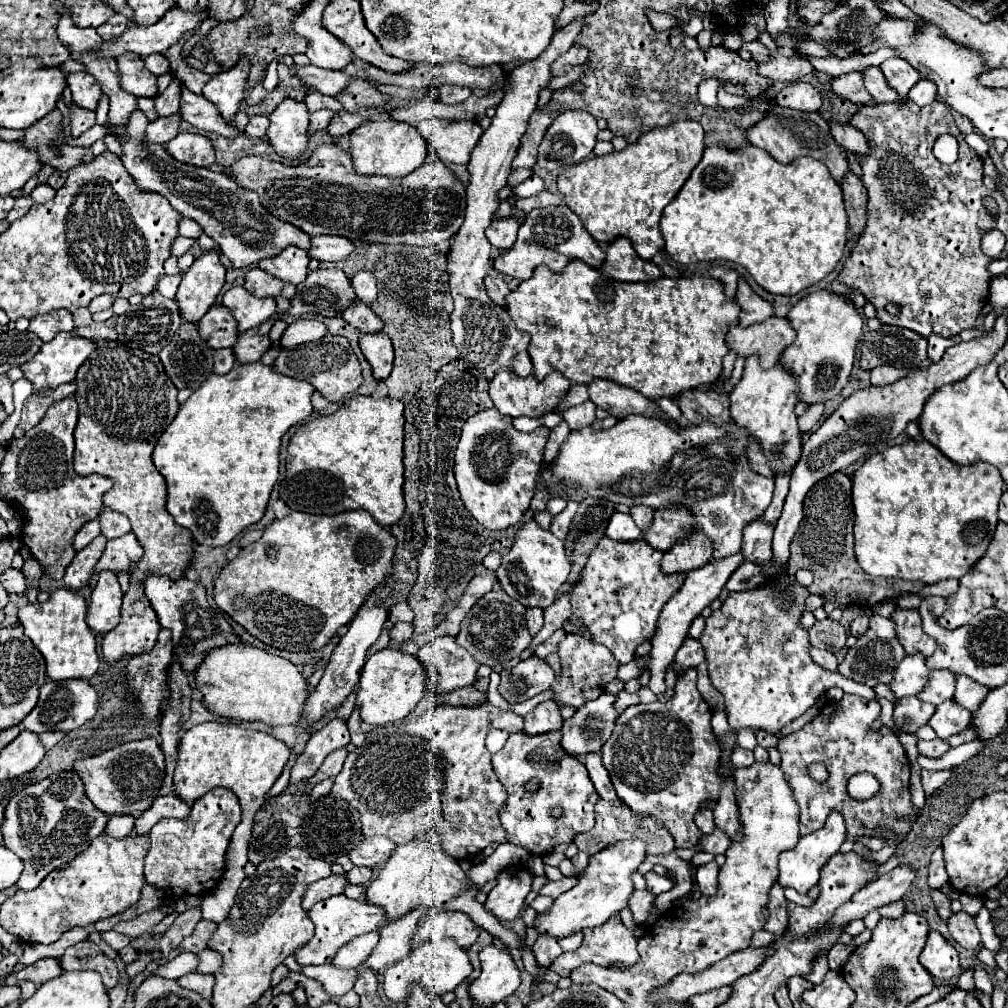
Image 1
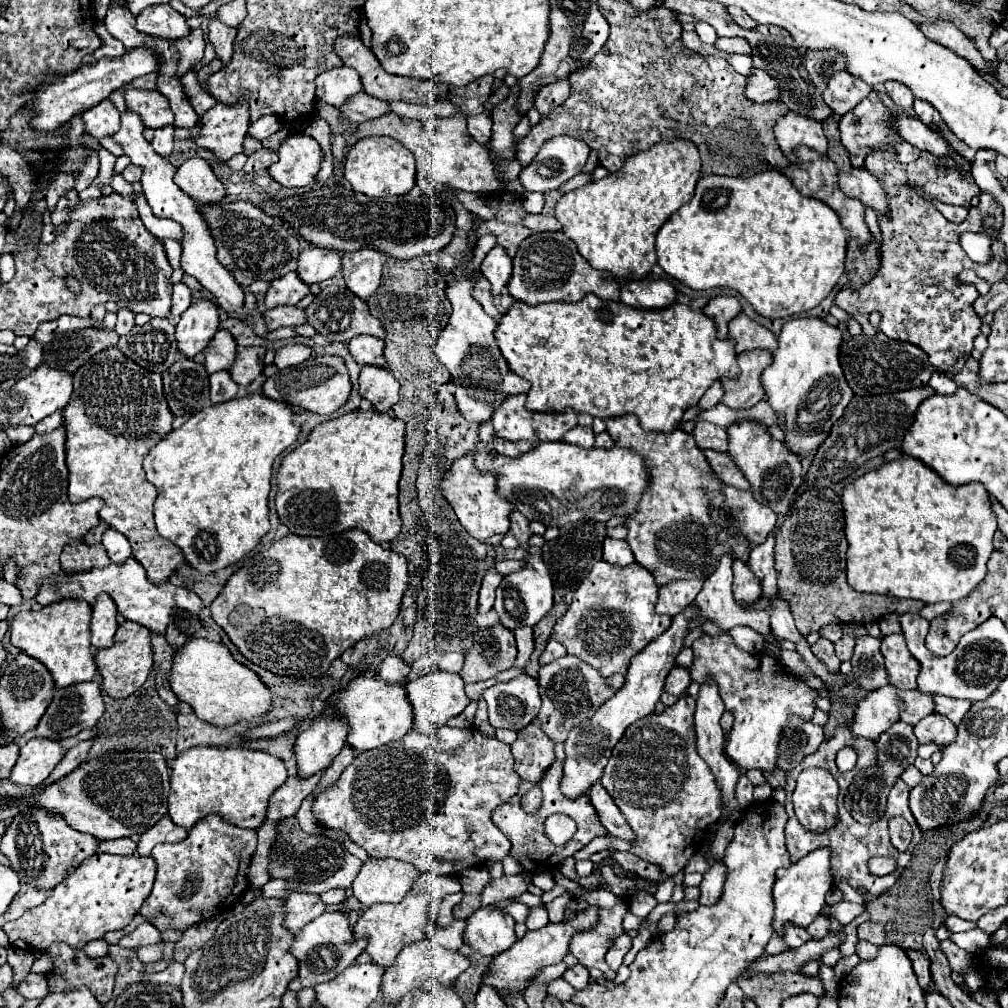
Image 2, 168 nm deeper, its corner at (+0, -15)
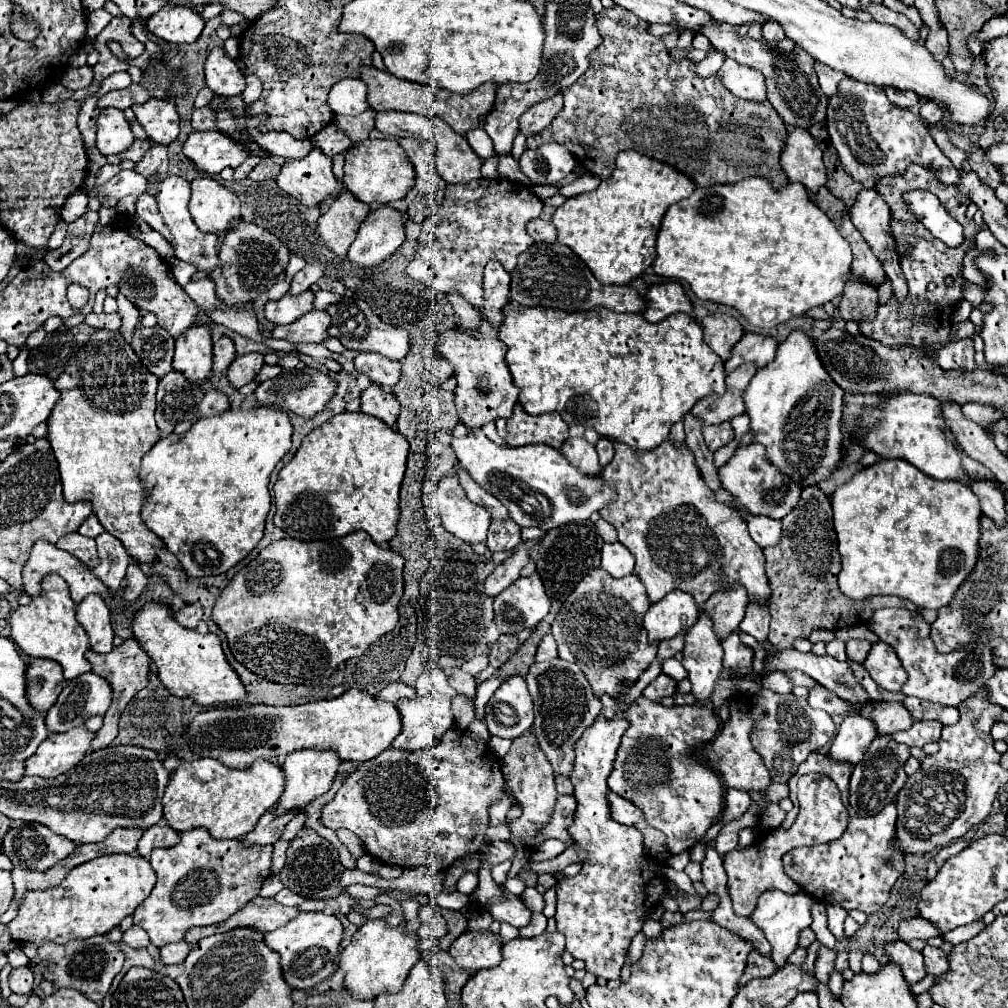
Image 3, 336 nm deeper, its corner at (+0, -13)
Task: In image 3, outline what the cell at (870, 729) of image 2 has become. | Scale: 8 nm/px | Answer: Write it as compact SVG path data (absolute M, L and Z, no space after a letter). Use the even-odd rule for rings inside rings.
M849 713L845 715L831 743L829 757L833 761L857 765L865 755L865 749L871 745L875 737L877 737L877 731L873 729L873 721L861 717L859 713Z

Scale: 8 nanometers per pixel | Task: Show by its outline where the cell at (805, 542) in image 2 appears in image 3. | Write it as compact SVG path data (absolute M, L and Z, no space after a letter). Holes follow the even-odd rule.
M805 487L797 509L783 517L781 523L785 533L779 545L765 549L767 577L773 591L769 605L769 643L777 651L795 647L795 639L807 639L815 629L835 631L851 625L865 625L865 621L883 607L899 607L907 611L917 609L911 601L899 597L867 597L863 601L853 601L839 591L837 573L841 569L841 555L833 531L833 511L829 497L825 497L817 487Z

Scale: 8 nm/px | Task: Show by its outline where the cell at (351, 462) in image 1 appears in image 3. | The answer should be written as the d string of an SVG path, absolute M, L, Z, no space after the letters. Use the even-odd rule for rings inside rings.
M341 413L325 421L321 427L311 431L295 457L279 471L279 479L273 485L275 491L275 527L283 529L289 537L299 541L321 541L345 537L353 531L367 531L375 543L387 543L395 535L399 519L399 487L405 473L405 461L409 443L385 425L381 419L365 413Z

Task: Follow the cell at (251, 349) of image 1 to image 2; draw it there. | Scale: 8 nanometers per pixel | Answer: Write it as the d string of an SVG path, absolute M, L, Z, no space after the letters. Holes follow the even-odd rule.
M245 347L239 349L233 367L229 369L231 379L241 385L247 387L255 377L259 377L263 373L263 355L265 355L265 347Z

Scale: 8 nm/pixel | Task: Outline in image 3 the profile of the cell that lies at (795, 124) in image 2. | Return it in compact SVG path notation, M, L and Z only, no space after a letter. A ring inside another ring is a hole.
M793 129L789 133L785 153L781 155L781 167L785 169L789 183L801 183L811 193L817 193L827 185L823 151L807 129Z

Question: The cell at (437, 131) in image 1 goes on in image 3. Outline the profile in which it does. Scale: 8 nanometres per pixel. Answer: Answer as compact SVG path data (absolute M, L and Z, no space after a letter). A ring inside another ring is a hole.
M438 119L438 125L434 122L433 134L433 145L437 149L435 167L445 179L445 187L481 179L481 159L473 153L465 137L453 133L441 119Z

